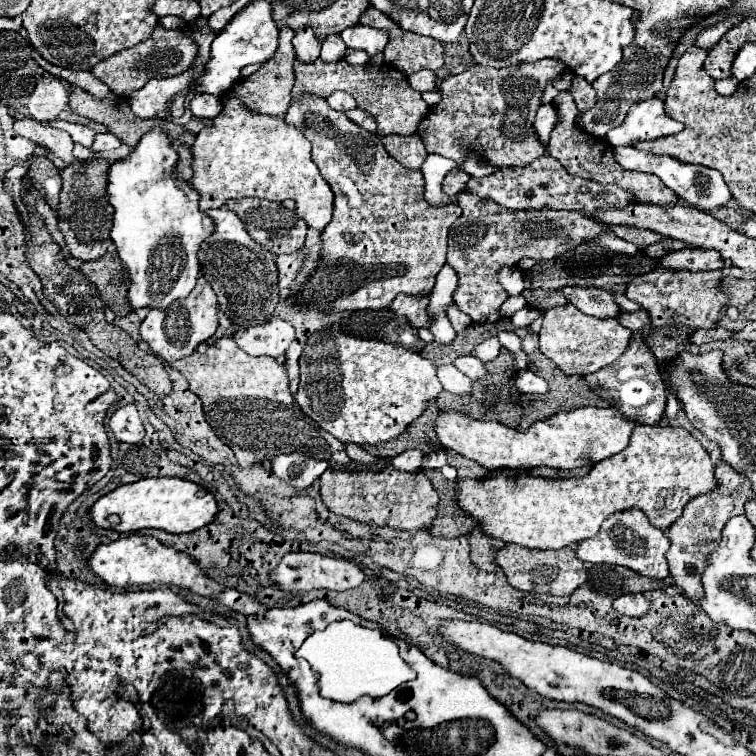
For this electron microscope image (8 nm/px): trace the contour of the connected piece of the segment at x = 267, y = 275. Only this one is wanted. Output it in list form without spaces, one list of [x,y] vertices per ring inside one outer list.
[[[225,206],[217,210],[207,210],[211,216],[215,230],[201,244],[198,252],[200,274],[211,282],[221,310],[233,320],[235,326],[251,326],[255,322],[265,322],[275,310],[281,300],[277,288],[277,266],[275,256],[259,244],[255,244],[243,222]]]

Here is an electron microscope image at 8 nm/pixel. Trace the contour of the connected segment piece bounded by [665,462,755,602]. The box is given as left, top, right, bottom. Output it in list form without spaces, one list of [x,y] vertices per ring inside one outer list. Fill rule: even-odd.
[[[725,462],[717,464],[715,478],[719,480],[721,488],[717,492],[693,498],[693,502],[685,506],[683,514],[679,516],[679,520],[665,532],[667,538],[671,540],[671,548],[667,552],[667,564],[669,564],[671,580],[681,590],[681,594],[685,598],[691,598],[693,602],[701,602],[703,600],[701,574],[707,568],[711,554],[719,548],[721,530],[723,530],[725,522],[731,516],[735,516],[735,514],[743,514],[743,504],[747,500],[755,498],[747,478],[743,478],[741,474],[731,470],[731,466],[727,466]]]

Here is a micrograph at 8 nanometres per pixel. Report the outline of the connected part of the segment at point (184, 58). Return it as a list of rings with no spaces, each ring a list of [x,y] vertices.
[[[157,26],[155,32],[151,34],[151,38],[147,38],[127,50],[121,50],[119,54],[113,54],[111,58],[105,58],[103,62],[95,64],[91,72],[101,82],[105,82],[117,96],[129,96],[151,78],[169,78],[169,76],[177,76],[177,74],[185,72],[191,66],[195,54],[197,54],[197,50],[189,38],[189,26],[183,26],[181,30],[165,30],[165,28]]]

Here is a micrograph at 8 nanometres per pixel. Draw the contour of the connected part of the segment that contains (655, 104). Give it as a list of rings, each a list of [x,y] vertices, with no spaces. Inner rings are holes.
[[[653,96],[633,102],[619,128],[609,130],[607,140],[611,142],[611,146],[635,146],[637,142],[677,134],[681,130],[683,124],[669,118],[669,114],[665,112],[665,102],[659,96]]]

